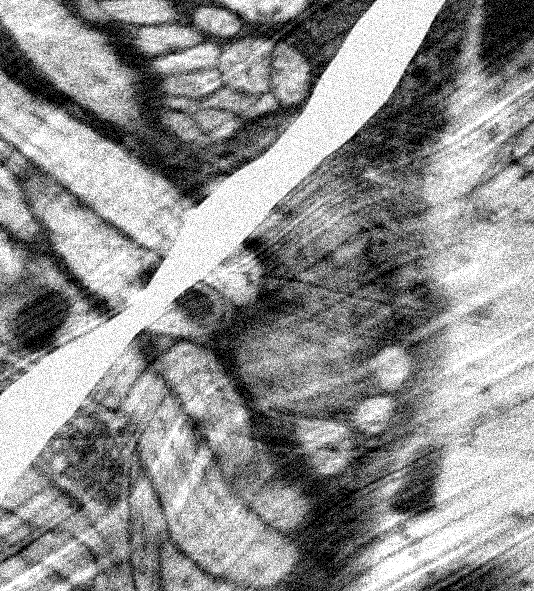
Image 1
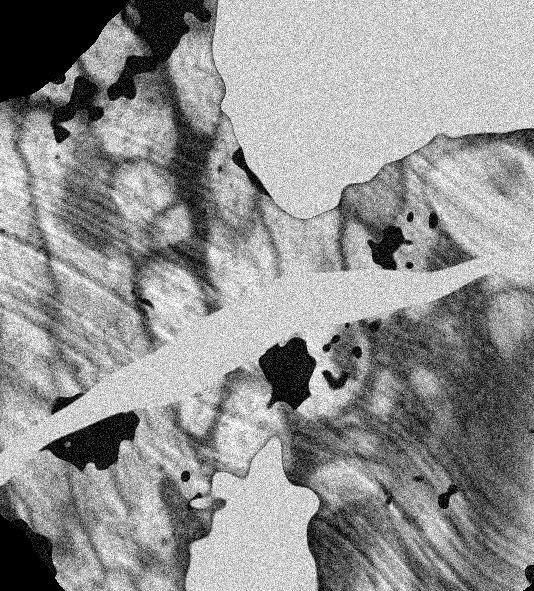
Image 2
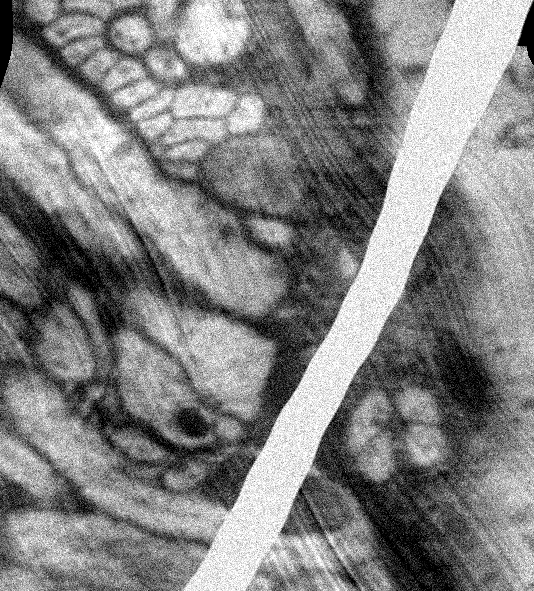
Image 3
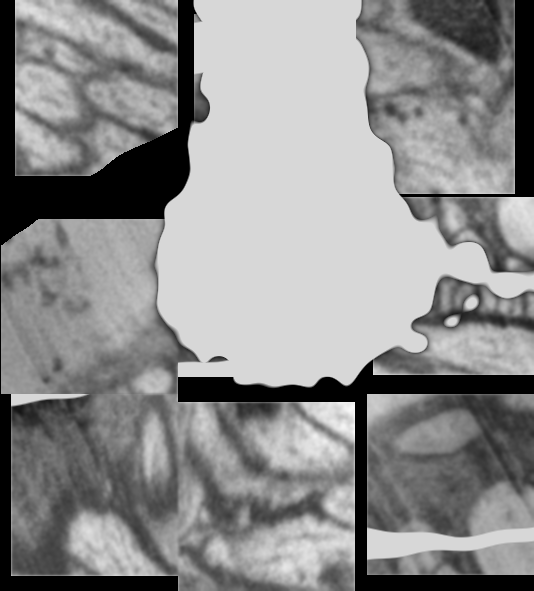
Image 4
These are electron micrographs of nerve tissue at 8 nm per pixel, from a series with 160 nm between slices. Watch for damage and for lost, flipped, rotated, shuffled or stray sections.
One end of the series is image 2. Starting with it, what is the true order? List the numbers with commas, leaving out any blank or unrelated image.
2, 3, 4, 1

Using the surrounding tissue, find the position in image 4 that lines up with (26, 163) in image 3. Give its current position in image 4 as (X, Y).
(145, 18)

